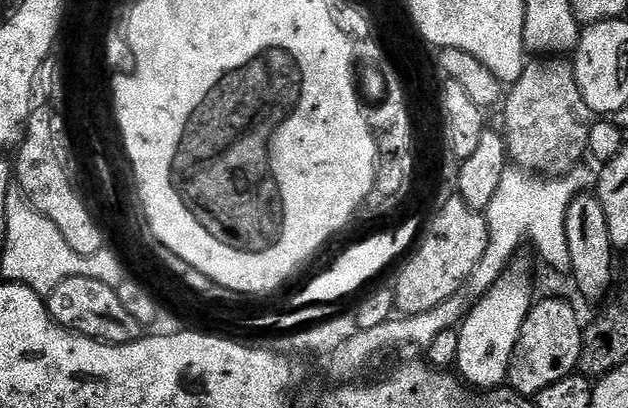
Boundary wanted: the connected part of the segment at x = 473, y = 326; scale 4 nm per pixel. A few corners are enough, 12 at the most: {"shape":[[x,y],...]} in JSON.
{"shape":[[512,261],[458,327],[455,366],[472,388],[506,383],[531,274]]}

